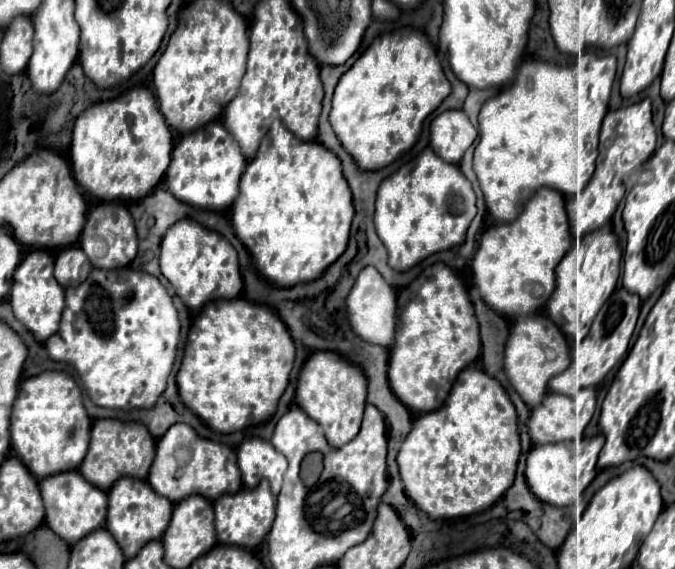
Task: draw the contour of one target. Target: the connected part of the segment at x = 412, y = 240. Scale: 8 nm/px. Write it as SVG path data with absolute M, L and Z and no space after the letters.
M425 148L411 166L403 166L393 176L383 180L377 192L375 228L377 228L379 240L387 248L387 264L397 272L405 272L431 254L463 244L467 228L477 214L475 202L477 198L471 188L471 182L461 174L459 166L441 160L431 148Z

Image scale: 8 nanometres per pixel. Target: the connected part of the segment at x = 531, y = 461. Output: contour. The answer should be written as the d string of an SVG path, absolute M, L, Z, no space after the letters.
M599 434L593 438L571 440L565 444L535 446L527 456L527 468L525 468L525 478L527 478L529 490L535 494L537 500L541 500L545 504L569 508L571 518L582 516L585 507L583 490L597 476L595 466L597 466L597 456L599 456L603 444L605 444L605 438Z

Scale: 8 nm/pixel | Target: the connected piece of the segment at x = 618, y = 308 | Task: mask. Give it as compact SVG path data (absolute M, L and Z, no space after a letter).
M625 288L617 290L597 314L597 320L593 322L589 336L581 344L571 346L571 354L569 354L571 364L567 370L563 370L561 374L553 376L553 380L549 380L549 390L557 394L565 394L565 396L575 396L583 388L599 386L603 378L613 370L613 366L627 354L629 342L637 324L639 306L641 306L639 296L625 292Z

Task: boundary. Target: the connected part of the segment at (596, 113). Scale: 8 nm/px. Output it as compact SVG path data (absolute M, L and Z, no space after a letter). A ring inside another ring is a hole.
M615 56L599 58L593 70L573 70L541 60L527 60L519 66L515 82L481 106L479 142L473 156L473 170L485 196L485 206L495 222L513 222L521 214L529 196L533 196L539 188L553 188L563 196L575 196L583 192L595 172L599 130L609 110L615 74Z

